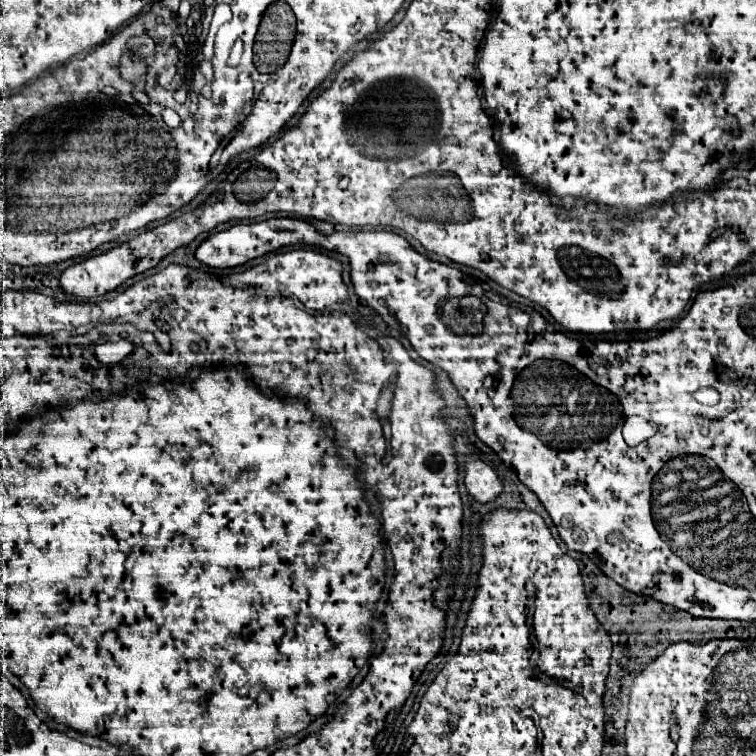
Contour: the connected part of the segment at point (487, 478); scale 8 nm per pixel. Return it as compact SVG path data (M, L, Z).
M466 457L464 461L464 485L468 493L480 501L488 503L492 501L498 493L502 493L502 483L494 469L480 461L478 457Z

